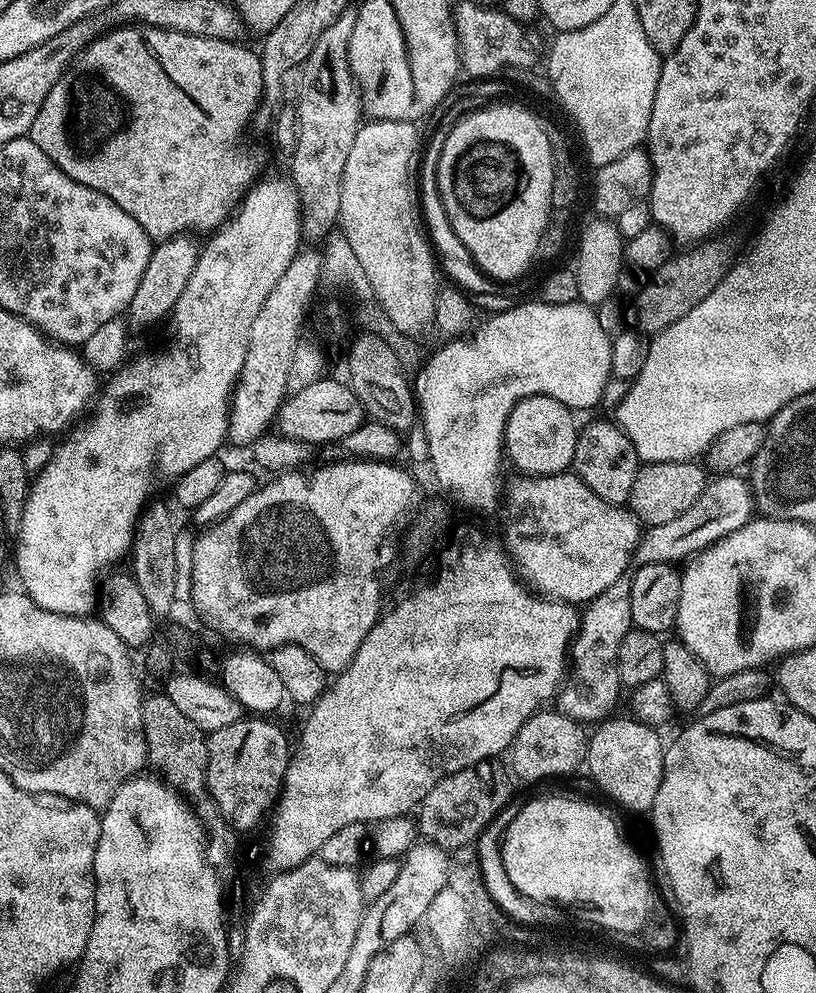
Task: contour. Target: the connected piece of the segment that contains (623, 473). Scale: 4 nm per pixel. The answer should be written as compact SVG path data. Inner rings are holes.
M596 420L579 429L576 445L574 446L574 458L572 468L575 475L580 477L598 498L602 498L608 504L624 506L629 503L631 491L637 472L642 467L642 461L637 456L634 446L628 435L615 423L607 424L604 420Z

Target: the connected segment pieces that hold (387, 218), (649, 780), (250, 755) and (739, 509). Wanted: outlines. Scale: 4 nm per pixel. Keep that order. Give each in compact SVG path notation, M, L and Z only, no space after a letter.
M369 119L361 123L358 138L354 138L354 147L350 150L350 158L346 158L346 170L342 178L342 206L338 217L338 228L344 231L341 232L342 238L350 242L350 250L354 250L358 262L362 262L371 295L376 296L398 330L409 334L417 334L427 324L433 323L434 298L438 287L438 260L422 227L420 197L414 183L414 165L422 152L422 140L420 144L416 128L417 125L410 120Z
M608 718L599 725L600 728L588 737L588 754L586 757L586 769L592 775L592 780L613 800L632 812L651 813L654 806L654 797L658 795L658 786L662 786L662 774L664 773L664 749L665 741L660 741L660 736L655 727L650 724L641 724L635 718L628 720L612 720Z
M241 718L240 720L233 722L230 726L225 726L220 730L214 730L207 733L208 738L208 792L214 796L214 800L218 802L218 807L221 814L229 821L229 823L235 828L237 833L244 834L247 828L252 828L264 815L269 812L270 809L277 803L278 797L281 795L284 787L284 775L288 769L288 762L290 759L290 747L288 748L288 736L279 728L278 725L272 721L272 718Z
M720 474L717 480L709 479L702 490L701 496L688 510L679 514L678 518L671 519L665 525L654 525L649 527L643 533L640 539L640 545L636 548L634 557L637 565L641 564L672 564L681 560L687 561L696 555L697 552L703 552L711 544L717 544L724 536L730 535L734 530L738 530L742 526L746 526L748 521L754 516L754 491L753 486L747 479L744 480L740 474Z

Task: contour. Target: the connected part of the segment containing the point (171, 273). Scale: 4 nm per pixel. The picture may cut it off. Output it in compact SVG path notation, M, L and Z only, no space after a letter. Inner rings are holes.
M188 232L180 233L164 241L159 241L153 247L146 271L142 274L137 289L134 290L126 313L126 322L129 327L144 328L160 321L163 317L165 319L171 313L200 257L199 239L196 240L191 236L193 235Z

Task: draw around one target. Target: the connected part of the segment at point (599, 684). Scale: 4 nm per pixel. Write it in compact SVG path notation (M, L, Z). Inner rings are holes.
M621 578L606 590L602 590L602 594L588 601L583 611L578 633L570 652L572 665L570 675L558 693L559 711L565 712L572 720L603 721L611 713L608 711L615 706L620 692L622 693L616 659L618 646L622 646L622 638L626 638L626 634L634 627L630 614L631 585L631 579Z

